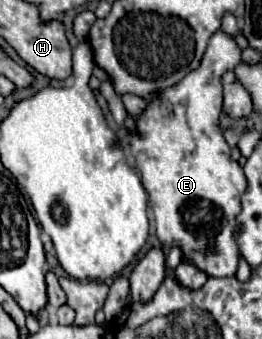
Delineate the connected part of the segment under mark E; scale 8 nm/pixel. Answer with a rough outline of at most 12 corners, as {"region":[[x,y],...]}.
{"region":[[218,29],[130,145],[158,239],[232,277],[242,167],[218,127]]}

